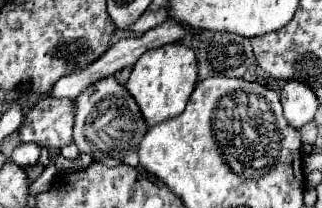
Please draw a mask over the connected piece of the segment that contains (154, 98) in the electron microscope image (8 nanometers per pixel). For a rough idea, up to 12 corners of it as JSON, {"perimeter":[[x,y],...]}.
{"perimeter":[[180,43],[148,49],[126,89],[152,127],[184,111],[196,55]]}

